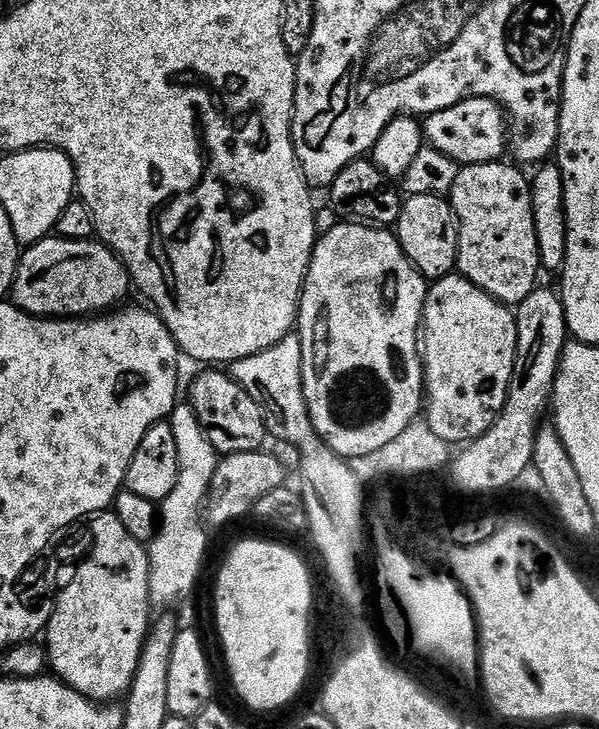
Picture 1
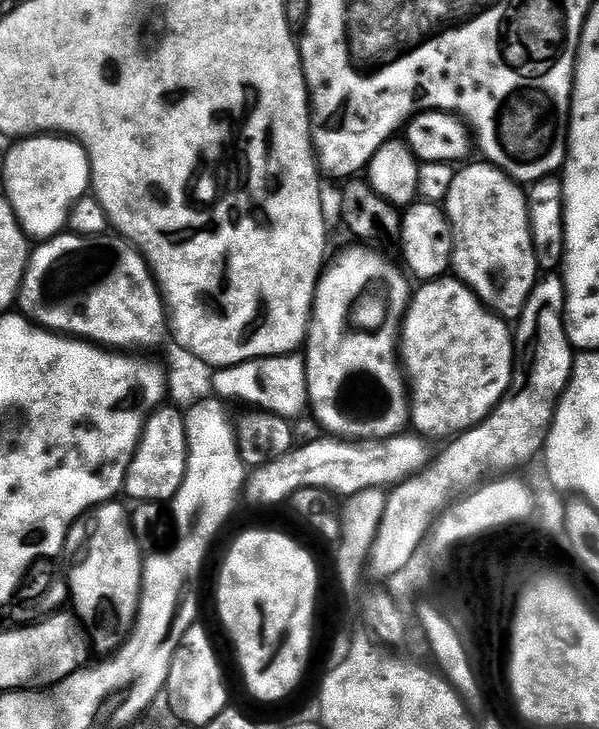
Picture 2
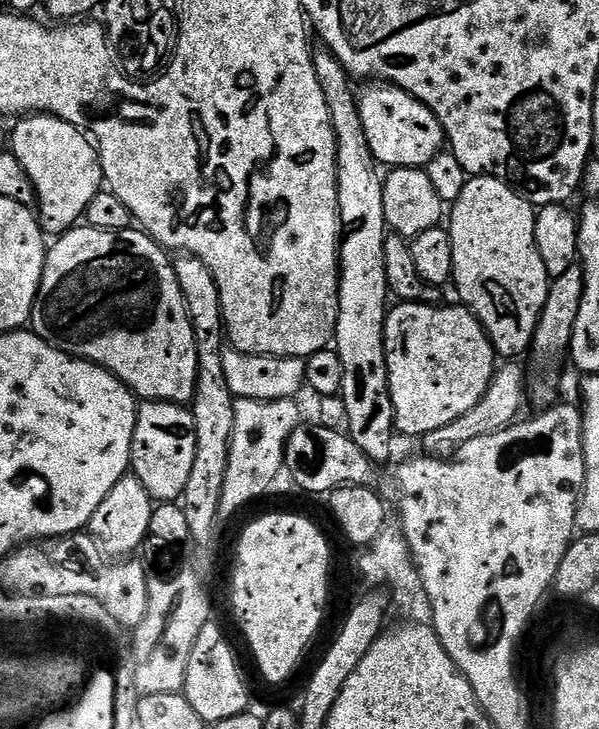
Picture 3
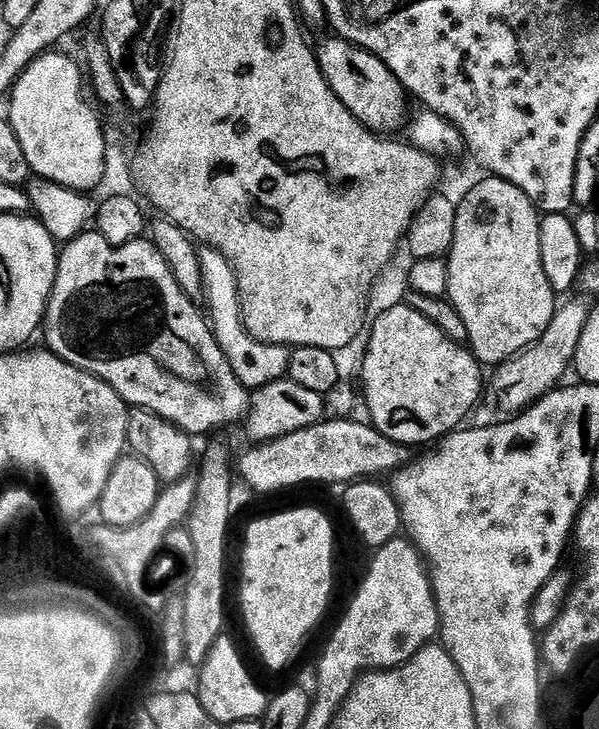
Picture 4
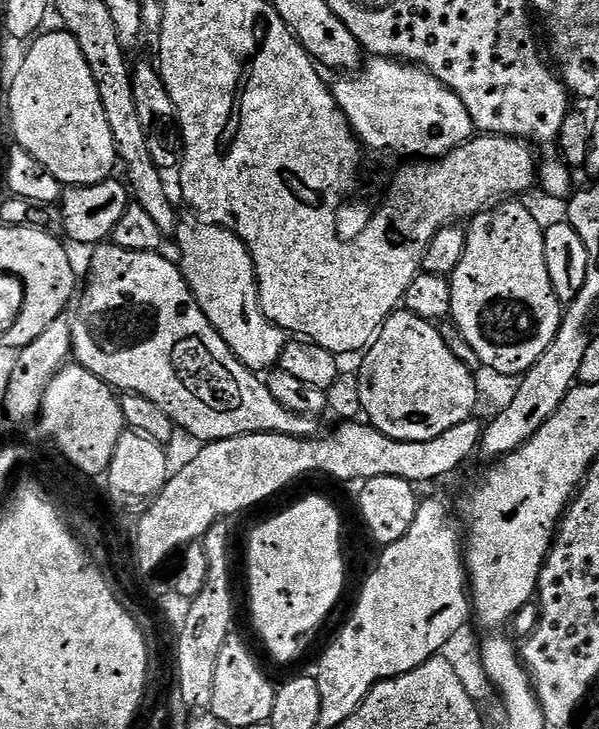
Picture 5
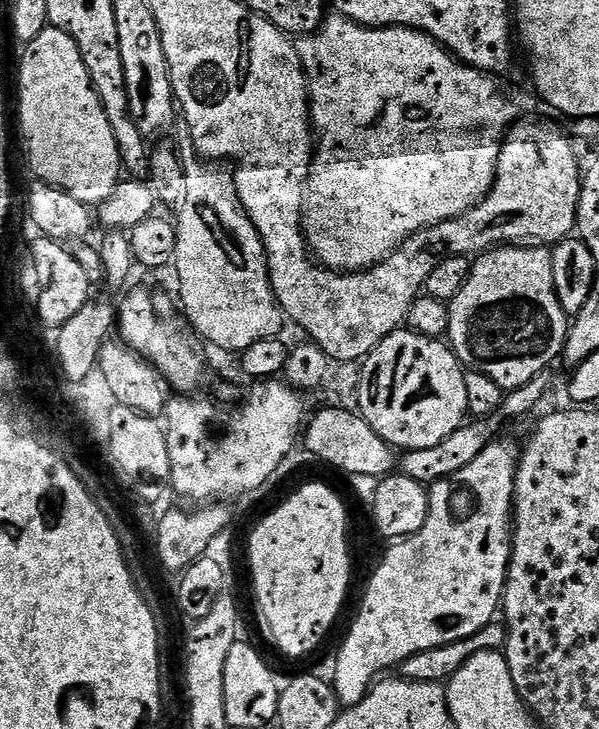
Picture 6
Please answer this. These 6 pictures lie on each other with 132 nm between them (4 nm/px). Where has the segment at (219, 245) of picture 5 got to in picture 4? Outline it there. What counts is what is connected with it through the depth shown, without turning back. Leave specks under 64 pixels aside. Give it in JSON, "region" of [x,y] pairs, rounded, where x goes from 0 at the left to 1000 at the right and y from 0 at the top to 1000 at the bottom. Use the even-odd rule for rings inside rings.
{"region":[[[336,339],[332,347],[354,454],[359,455],[364,475],[371,486],[377,486],[377,497],[384,497],[384,508],[391,508],[397,524],[404,524],[416,535],[432,535],[437,529],[451,529],[451,524],[476,520],[482,514],[481,503],[487,497],[487,483],[472,472],[446,472],[426,466],[407,451],[407,439],[401,433],[401,399],[394,391],[392,373],[377,359],[374,350],[359,346],[356,340]]]}

